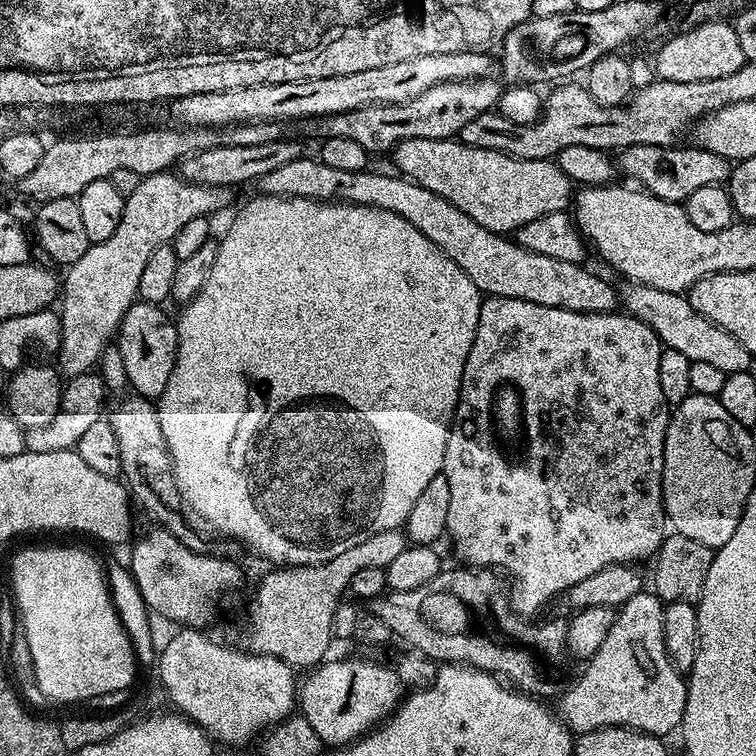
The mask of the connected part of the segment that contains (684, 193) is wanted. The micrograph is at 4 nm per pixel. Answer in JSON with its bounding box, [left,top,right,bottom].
[614,144,730,204]

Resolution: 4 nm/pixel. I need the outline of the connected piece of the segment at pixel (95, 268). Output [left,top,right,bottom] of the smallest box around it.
[58,170,232,377]

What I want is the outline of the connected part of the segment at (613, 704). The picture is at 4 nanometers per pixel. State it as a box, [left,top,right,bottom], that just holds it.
[558,590,688,738]

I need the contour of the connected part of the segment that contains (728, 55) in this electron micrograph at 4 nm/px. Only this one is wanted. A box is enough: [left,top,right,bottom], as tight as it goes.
[654,20,746,82]

